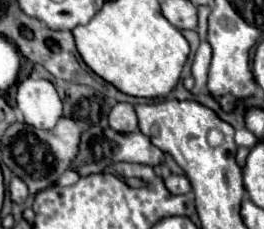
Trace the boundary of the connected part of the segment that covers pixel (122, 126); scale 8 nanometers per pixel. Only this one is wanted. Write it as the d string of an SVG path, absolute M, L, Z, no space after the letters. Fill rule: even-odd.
M117 103L109 113L109 125L119 133L129 133L137 129L137 115L133 105Z

